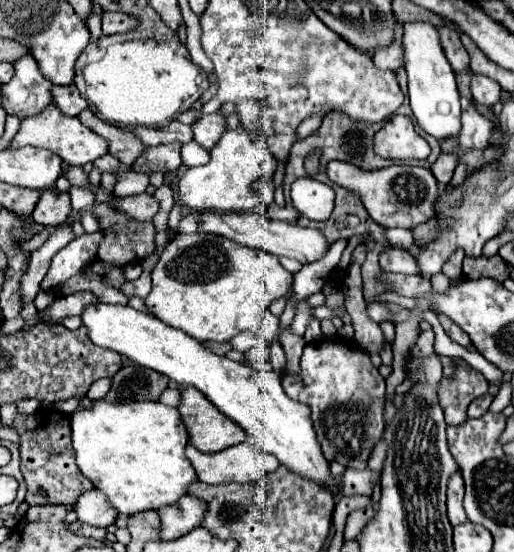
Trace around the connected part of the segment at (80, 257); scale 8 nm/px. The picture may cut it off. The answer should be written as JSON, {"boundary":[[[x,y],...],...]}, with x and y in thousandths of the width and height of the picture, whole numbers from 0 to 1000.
{"boundary":[[[163,422],[148,433],[140,433],[125,451],[117,451],[97,476],[97,487],[89,495],[89,502],[82,505],[82,524],[97,527],[101,520],[109,520],[113,513],[125,513],[132,502],[156,495],[167,480],[175,480],[175,473],[187,466],[187,451],[191,440],[198,433],[198,422]]]}

